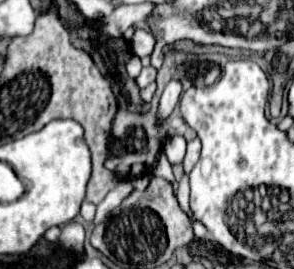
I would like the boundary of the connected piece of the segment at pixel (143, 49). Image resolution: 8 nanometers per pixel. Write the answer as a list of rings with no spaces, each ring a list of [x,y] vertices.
[[[135,29],[135,35],[131,39],[131,51],[133,51],[133,55],[137,55],[137,57],[151,55],[153,45],[155,45],[155,39],[153,39],[153,35],[149,31]]]

